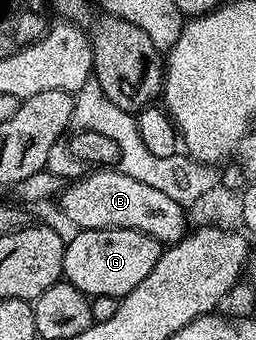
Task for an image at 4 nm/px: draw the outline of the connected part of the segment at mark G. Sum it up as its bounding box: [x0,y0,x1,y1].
[63,230,164,298]

